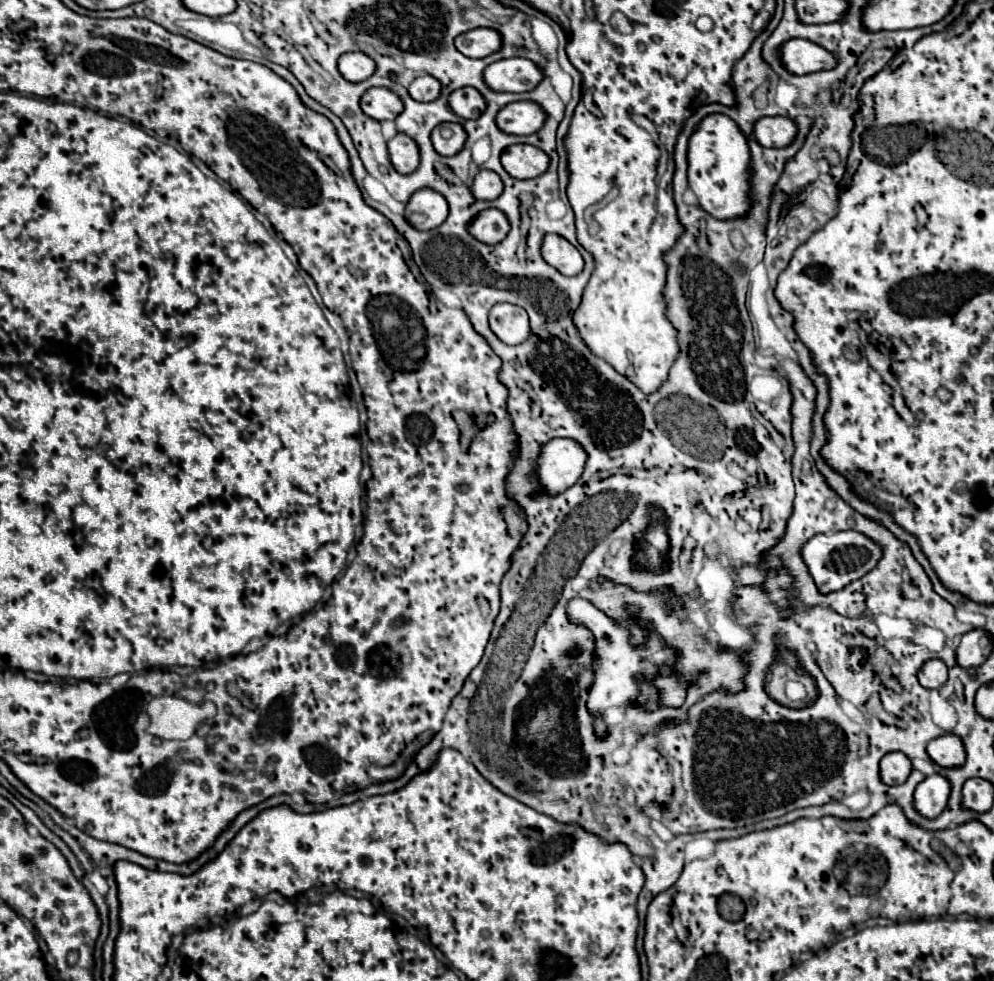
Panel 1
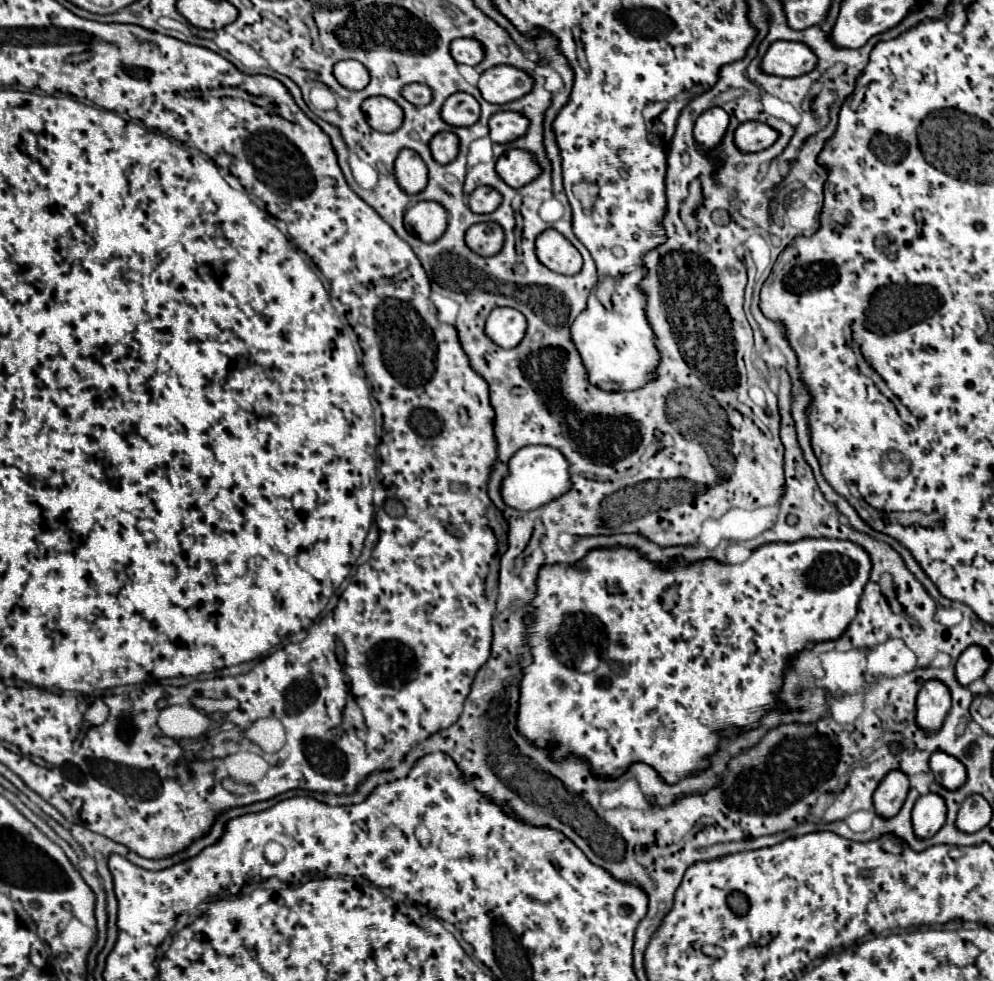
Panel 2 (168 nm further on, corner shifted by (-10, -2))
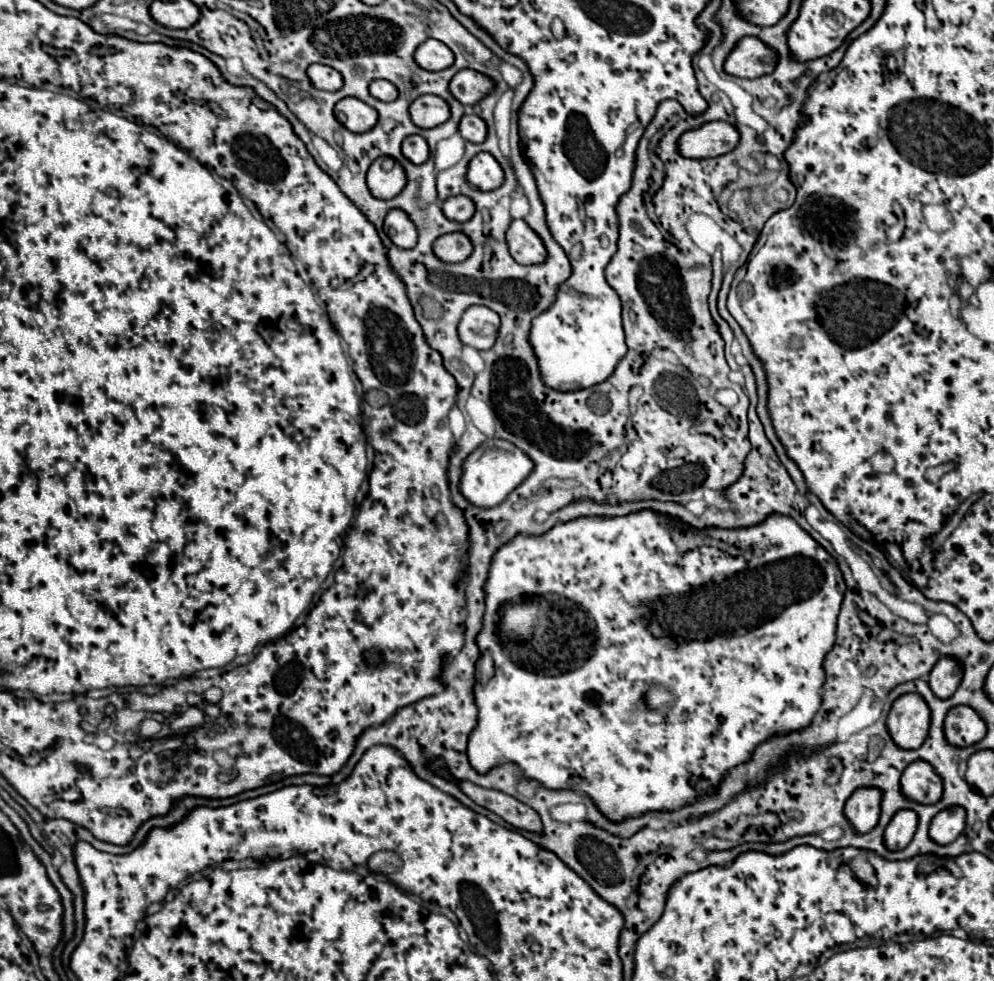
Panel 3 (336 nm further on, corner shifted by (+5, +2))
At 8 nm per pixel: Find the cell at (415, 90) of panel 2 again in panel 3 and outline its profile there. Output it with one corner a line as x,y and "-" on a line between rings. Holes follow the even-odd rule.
373,80
369,84
369,94
381,102
393,102
397,98
397,88
387,80

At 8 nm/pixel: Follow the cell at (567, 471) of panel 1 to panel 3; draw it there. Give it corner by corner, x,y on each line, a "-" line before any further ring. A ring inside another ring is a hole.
489,438
463,460
459,490
473,506
493,508
501,504
509,496
509,492
529,476
531,470
533,470
533,462
517,446
501,438

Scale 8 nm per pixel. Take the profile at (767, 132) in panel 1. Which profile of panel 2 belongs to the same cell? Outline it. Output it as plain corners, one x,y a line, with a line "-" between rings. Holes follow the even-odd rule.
744,122
734,132
734,142
742,152
760,152
770,148
778,140
778,132
760,122

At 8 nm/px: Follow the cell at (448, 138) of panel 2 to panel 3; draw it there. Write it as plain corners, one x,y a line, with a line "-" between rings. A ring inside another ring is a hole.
409,136
401,144
403,156
413,164
423,164
429,158
429,146
421,136

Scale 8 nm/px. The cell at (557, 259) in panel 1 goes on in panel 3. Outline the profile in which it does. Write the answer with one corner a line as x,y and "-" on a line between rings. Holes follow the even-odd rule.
513,220
505,236
509,252
519,264
541,264
545,260
547,250
541,238
523,220

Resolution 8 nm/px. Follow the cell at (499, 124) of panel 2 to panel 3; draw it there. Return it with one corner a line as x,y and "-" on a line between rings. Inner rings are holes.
465,114
463,118
461,118
461,122
459,122
459,134
467,140
467,142
475,142
475,144
479,144
479,142
483,142
485,140
485,136
487,136
487,126
485,126
485,122
477,116
477,114

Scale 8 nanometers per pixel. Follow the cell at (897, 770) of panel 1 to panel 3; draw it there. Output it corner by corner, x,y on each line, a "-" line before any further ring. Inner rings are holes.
859,788
845,802
843,814
857,834
865,834
879,822
881,792
877,788

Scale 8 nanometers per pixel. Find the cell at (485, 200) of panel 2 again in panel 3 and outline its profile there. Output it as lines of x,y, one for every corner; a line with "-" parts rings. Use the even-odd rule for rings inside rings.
451,196
443,202
443,214
447,220
465,222
473,216
475,204
467,196

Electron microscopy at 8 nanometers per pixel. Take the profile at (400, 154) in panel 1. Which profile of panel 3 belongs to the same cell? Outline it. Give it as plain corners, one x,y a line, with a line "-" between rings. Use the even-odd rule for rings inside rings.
377,158
367,172
367,186
375,198
389,200
397,196
407,184
405,172
393,158

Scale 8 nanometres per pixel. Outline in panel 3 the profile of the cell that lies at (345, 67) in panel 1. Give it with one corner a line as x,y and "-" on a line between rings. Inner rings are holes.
311,64
307,68
307,76
317,90
335,92
343,86
343,76
337,70
333,70
329,66
323,66
323,64

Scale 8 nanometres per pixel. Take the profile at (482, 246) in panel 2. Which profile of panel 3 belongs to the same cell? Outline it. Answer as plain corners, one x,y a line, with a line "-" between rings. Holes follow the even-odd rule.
461,232
443,234
433,244
433,254
441,262
463,262
471,254
471,250
473,250
473,246
471,246
469,238

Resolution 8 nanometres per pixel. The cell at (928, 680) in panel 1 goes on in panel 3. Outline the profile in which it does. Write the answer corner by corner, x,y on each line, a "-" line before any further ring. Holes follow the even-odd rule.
919,694
897,698
887,716
887,728
899,748
915,750
925,742
931,712

